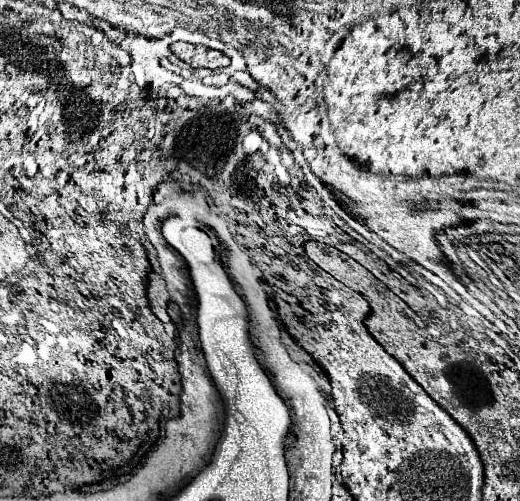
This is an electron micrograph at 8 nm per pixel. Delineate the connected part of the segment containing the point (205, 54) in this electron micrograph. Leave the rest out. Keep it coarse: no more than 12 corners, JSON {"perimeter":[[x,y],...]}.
{"perimeter":[[175,42],[169,48],[193,68],[229,66],[219,50]]}

